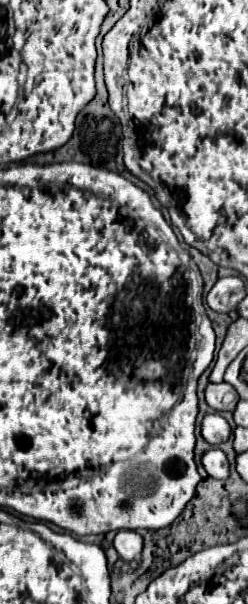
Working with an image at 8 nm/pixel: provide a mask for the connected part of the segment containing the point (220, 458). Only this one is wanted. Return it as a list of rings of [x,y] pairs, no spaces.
[[[210,448],[210,450],[204,454],[202,464],[204,464],[206,472],[208,472],[212,478],[228,478],[228,474],[230,474],[228,458],[226,458],[226,454],[224,454],[220,448]]]

